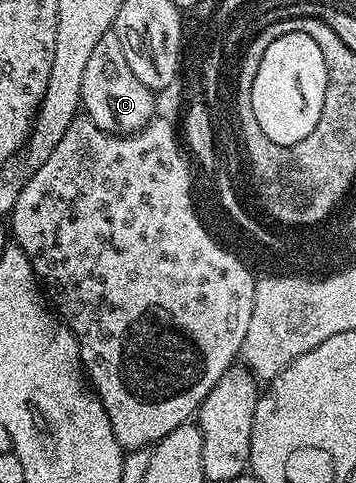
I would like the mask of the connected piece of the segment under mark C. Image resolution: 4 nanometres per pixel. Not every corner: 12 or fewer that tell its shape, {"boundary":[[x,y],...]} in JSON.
{"boundary":[[114,30],[81,81],[86,118],[133,135],[156,114]]}

